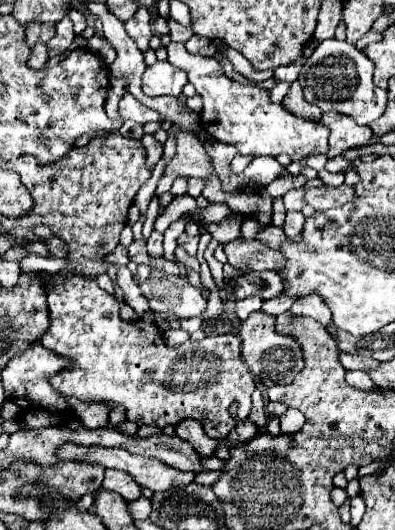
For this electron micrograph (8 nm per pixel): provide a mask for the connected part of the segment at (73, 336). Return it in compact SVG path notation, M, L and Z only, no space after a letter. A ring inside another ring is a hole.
M72 277L66 285L48 287L48 309L50 309L50 329L42 337L42 345L54 353L66 355L72 361L72 367L60 371L50 379L54 389L80 399L80 401L106 401L106 403L120 403L126 407L128 421L138 425L178 425L182 419L196 419L206 429L208 437L222 441L228 437L228 431L234 429L234 423L246 419L250 413L250 395L256 389L254 377L248 371L246 363L240 357L240 339L232 333L226 335L206 335L202 341L184 341L178 347L168 347L162 331L154 323L146 323L142 319L136 321L122 321L118 315L118 301L104 293L98 287L97 280L84 277ZM152 373L152 379L144 375ZM238 403L236 417L230 415L230 405Z

